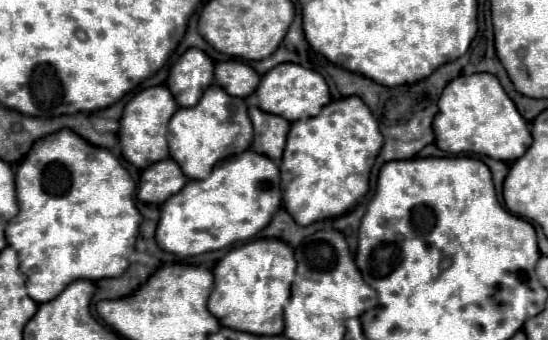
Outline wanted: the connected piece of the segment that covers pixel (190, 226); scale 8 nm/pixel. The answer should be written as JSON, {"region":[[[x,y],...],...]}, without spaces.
{"region":[[[243,151],[225,159],[203,181],[189,181],[179,195],[161,205],[161,219],[155,231],[159,249],[177,257],[193,257],[217,251],[239,241],[249,241],[265,229],[281,207],[281,177],[275,161],[255,151]]]}

